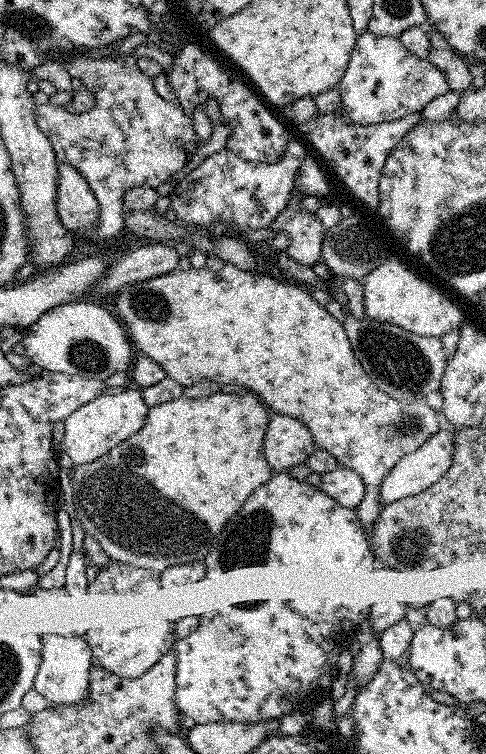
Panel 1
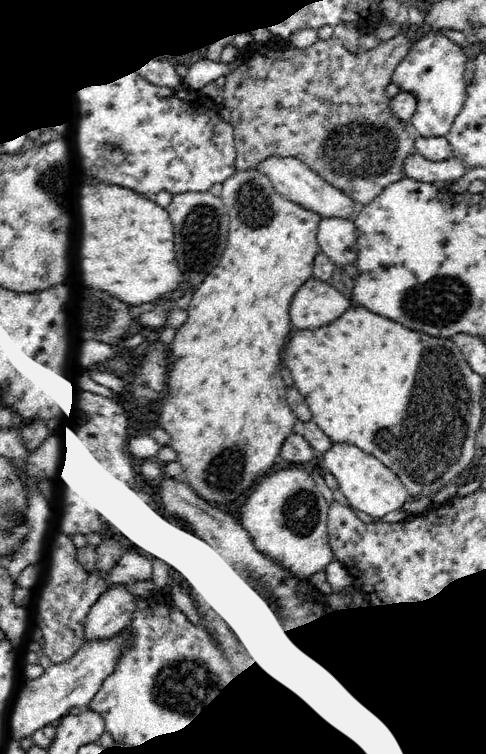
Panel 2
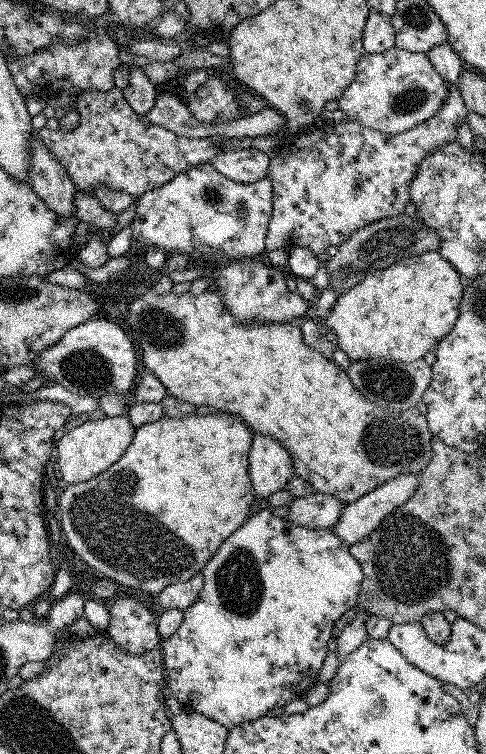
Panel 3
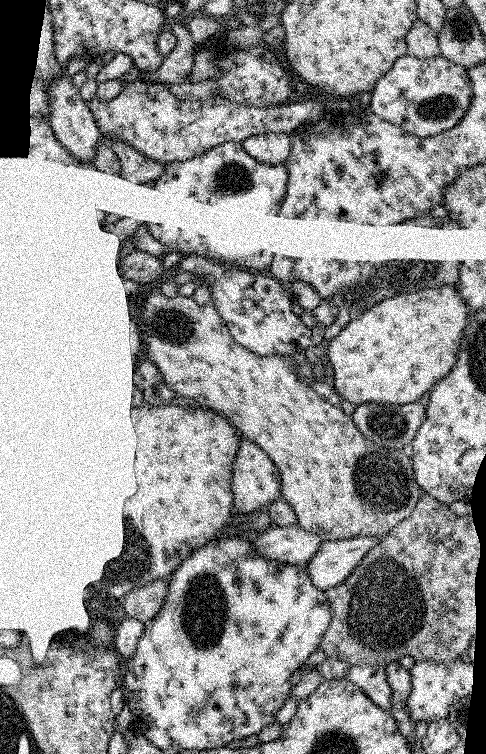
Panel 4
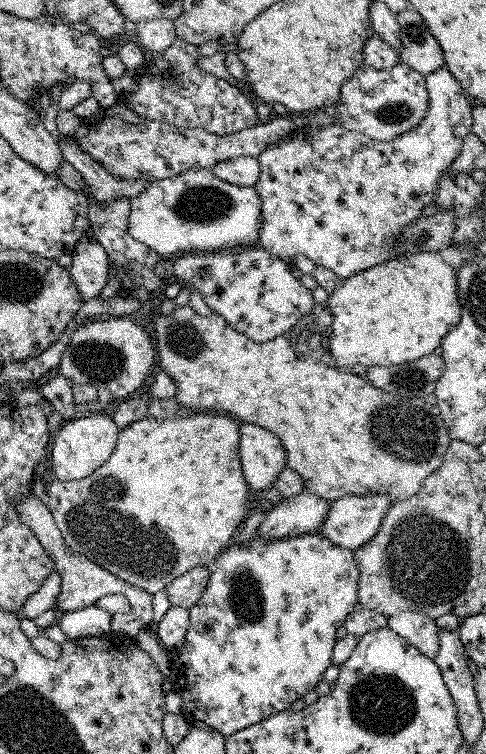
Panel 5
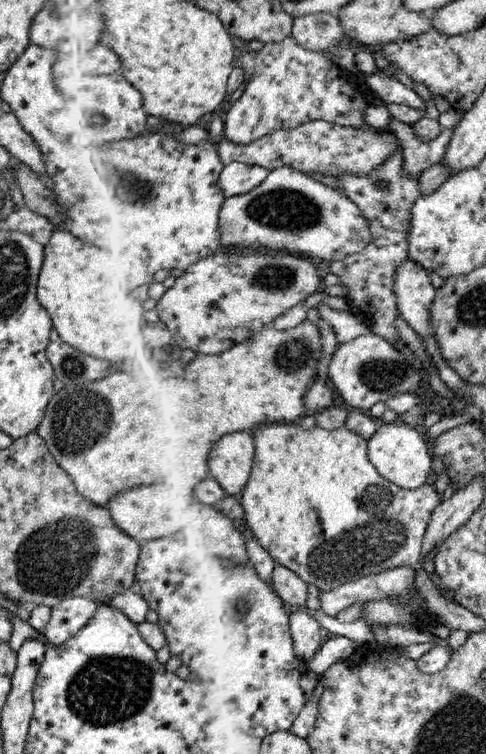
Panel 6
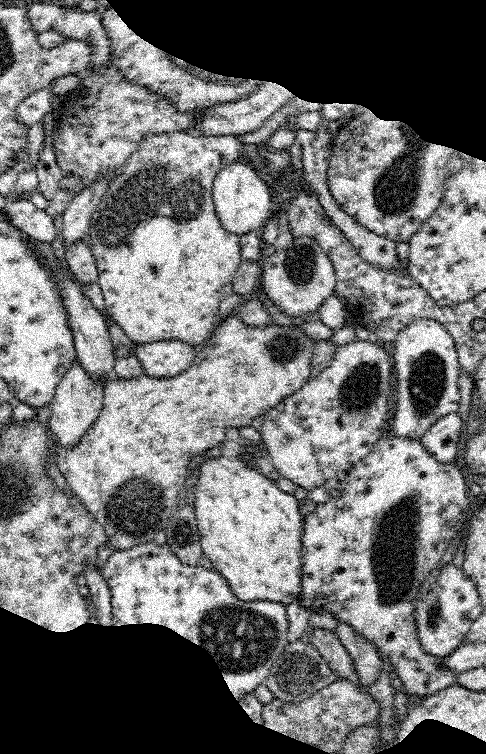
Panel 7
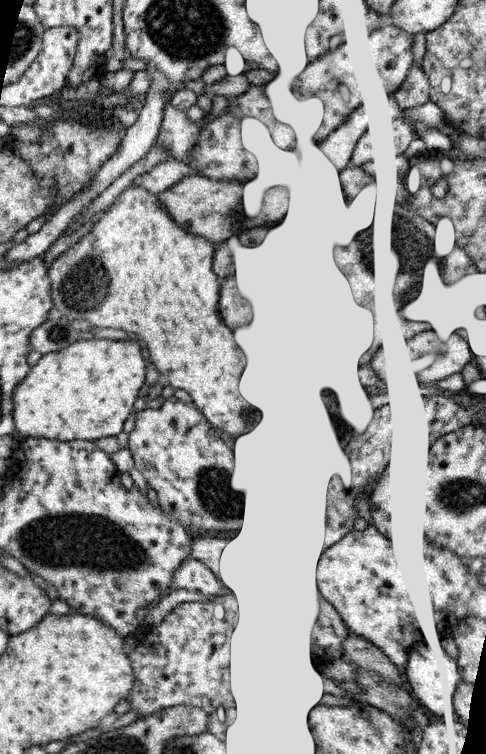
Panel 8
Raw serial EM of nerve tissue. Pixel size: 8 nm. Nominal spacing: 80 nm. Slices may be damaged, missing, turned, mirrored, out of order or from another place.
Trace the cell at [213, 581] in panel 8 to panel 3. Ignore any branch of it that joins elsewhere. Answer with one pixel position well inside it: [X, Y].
[247, 166]

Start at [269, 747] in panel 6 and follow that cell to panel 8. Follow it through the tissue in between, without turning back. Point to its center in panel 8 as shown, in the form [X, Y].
[424, 6]

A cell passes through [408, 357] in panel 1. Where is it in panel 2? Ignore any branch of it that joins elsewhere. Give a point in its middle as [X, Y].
[202, 221]

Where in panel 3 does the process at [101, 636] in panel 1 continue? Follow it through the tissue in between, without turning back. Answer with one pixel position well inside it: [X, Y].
[131, 626]

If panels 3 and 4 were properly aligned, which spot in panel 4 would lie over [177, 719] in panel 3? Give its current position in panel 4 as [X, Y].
[127, 736]

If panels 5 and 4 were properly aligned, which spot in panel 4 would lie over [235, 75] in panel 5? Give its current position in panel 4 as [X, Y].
[282, 48]

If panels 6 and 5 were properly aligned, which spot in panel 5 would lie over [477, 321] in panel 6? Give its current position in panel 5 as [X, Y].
[21, 300]

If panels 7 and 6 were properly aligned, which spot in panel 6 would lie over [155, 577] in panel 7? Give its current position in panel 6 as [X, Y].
[18, 377]

